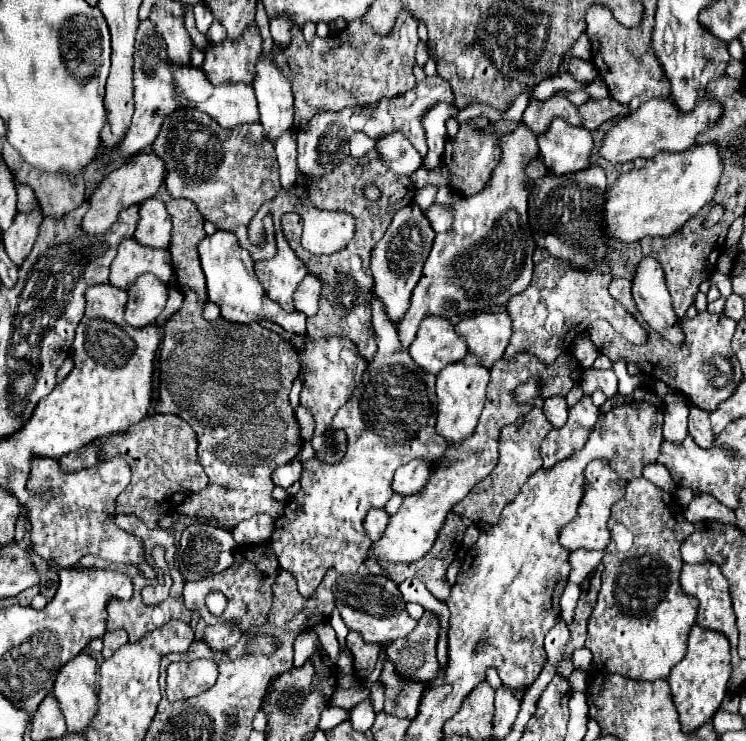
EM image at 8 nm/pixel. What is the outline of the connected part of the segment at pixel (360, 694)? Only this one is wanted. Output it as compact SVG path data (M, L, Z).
M336 688L336 692L330 698L330 704L348 712L354 704L358 704L360 700L364 700L366 696L368 696L368 690L366 688L350 688L350 690Z

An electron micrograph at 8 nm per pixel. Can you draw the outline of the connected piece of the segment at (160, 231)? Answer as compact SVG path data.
M150 198L140 204L140 222L134 238L150 248L170 248L172 220L164 202Z

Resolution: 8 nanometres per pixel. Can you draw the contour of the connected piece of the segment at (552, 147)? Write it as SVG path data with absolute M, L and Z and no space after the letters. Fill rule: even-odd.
M554 120L548 132L538 136L538 144L544 164L556 174L578 172L590 166L594 140L592 134L582 126Z

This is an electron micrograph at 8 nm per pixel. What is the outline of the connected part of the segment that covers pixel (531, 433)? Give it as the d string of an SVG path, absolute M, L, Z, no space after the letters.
M532 408L532 412L528 416L522 416L514 424L504 426L500 430L502 444L500 444L500 458L498 458L496 468L482 482L478 482L472 488L472 492L457 503L452 510L460 514L460 516L468 516L478 526L482 526L482 524L496 524L500 512L504 510L506 504L510 504L516 498L516 494L524 486L526 478L532 472L542 468L542 460L540 460L540 450L538 448L540 448L540 442L544 440L544 436L552 428L554 426L546 420L546 416L544 416L544 412L540 408Z

